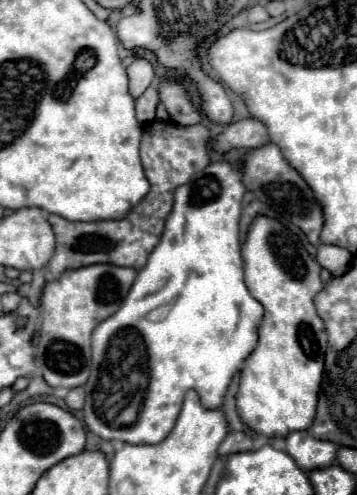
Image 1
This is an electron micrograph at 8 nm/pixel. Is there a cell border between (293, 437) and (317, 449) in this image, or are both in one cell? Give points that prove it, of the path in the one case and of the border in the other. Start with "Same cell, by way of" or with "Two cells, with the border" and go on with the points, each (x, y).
Same cell, by way of (296, 451)

